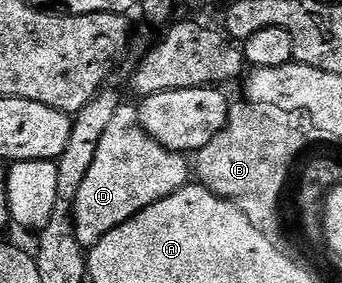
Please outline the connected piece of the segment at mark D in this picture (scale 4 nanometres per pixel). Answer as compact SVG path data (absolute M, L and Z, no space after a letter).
M121 105L113 121L109 121L109 129L105 129L105 137L101 137L101 145L97 145L97 157L93 157L93 166L85 173L85 181L81 181L81 189L77 189L75 202L75 228L77 241L84 249L90 249L105 237L117 225L129 221L141 209L177 193L188 186L193 171L187 168L186 154L165 149L165 145L157 145L145 129L141 129L138 110L134 106Z

